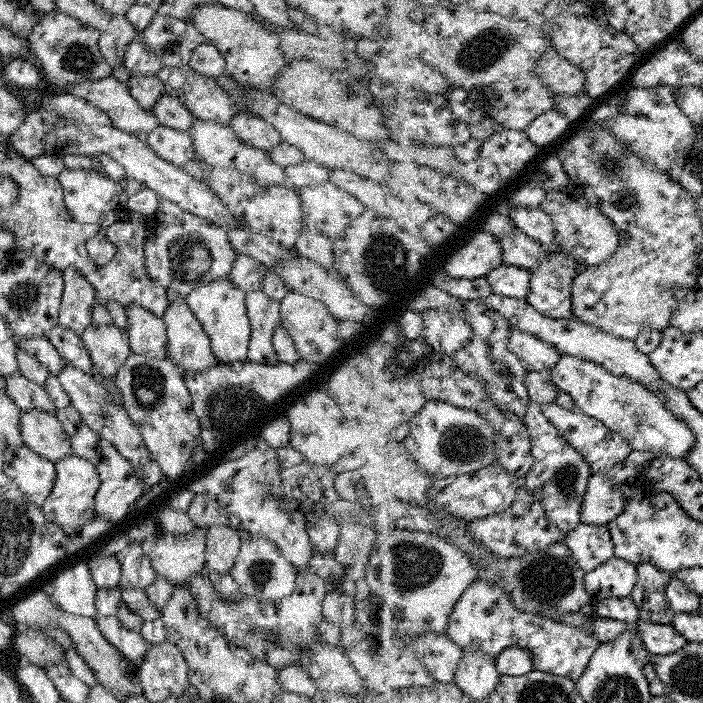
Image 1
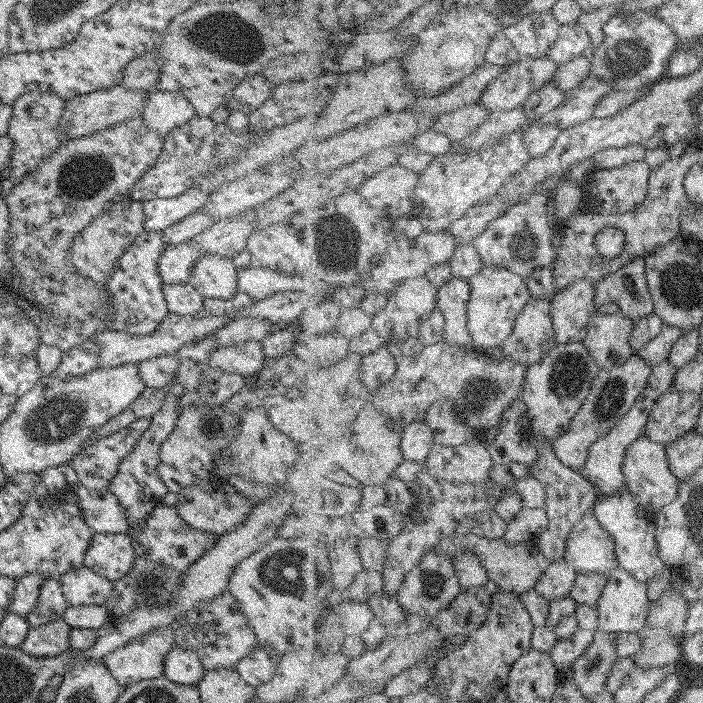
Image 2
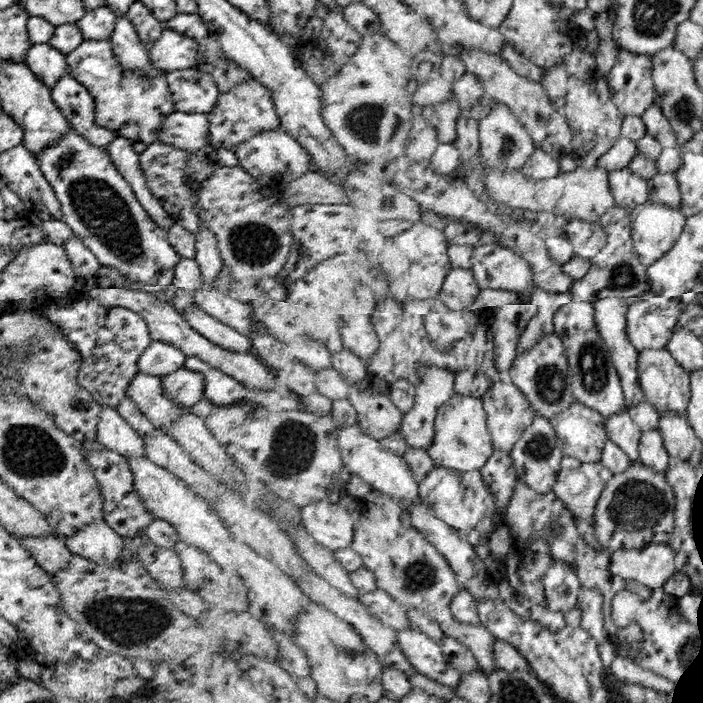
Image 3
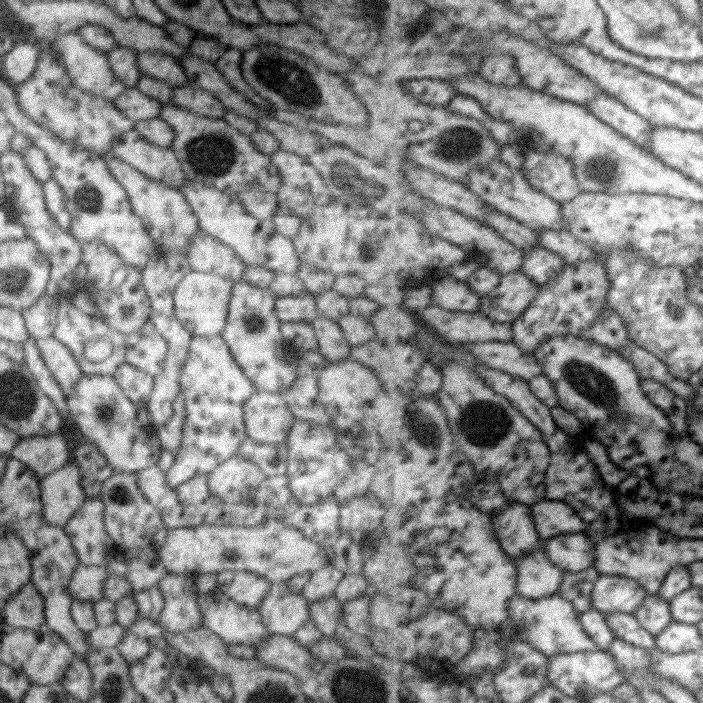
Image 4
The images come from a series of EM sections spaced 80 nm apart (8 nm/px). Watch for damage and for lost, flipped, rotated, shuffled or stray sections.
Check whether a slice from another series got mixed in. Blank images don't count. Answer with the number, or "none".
none

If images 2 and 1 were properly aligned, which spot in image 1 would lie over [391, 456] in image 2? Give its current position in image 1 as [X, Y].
[297, 439]

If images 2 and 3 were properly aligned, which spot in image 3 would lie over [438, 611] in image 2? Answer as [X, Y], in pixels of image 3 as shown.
[520, 125]

